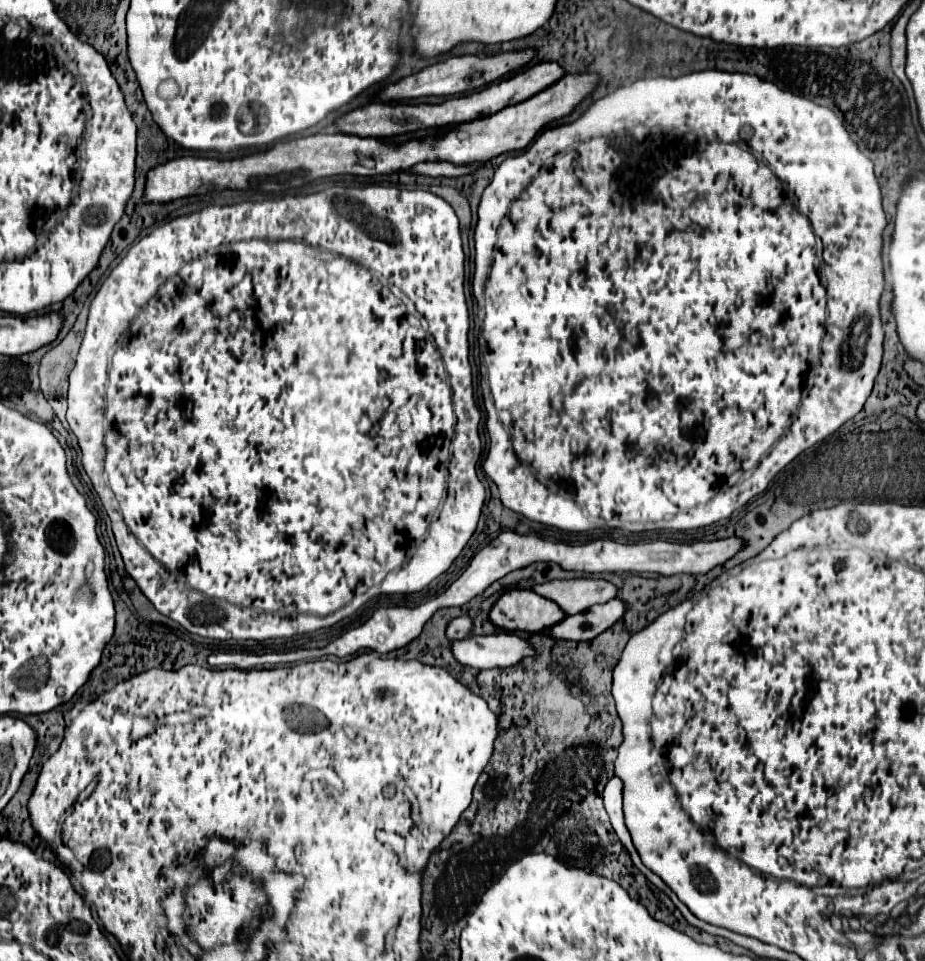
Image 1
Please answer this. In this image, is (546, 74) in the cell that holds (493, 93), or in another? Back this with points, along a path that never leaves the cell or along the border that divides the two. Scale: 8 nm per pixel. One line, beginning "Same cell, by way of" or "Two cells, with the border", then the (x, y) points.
Same cell, by way of (510, 87)

